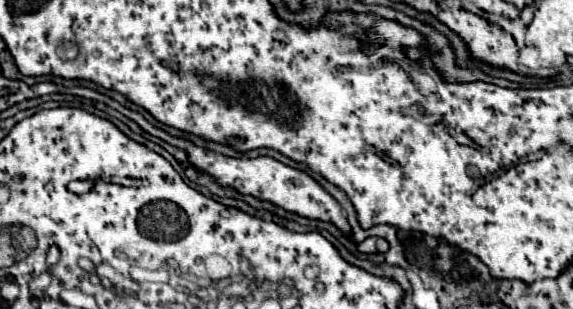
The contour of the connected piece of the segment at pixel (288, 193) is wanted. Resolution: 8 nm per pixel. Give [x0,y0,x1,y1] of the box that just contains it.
[67,86,350,236]

